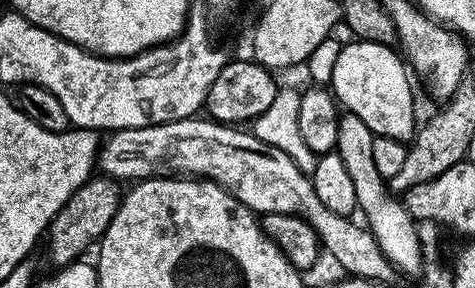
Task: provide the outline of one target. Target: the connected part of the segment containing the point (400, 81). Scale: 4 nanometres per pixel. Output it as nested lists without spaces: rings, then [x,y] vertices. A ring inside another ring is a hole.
[[[358,39],[345,43],[336,58],[330,88],[339,105],[367,124],[375,137],[390,136],[409,143],[415,137],[418,121],[412,86],[405,61],[391,46]]]

